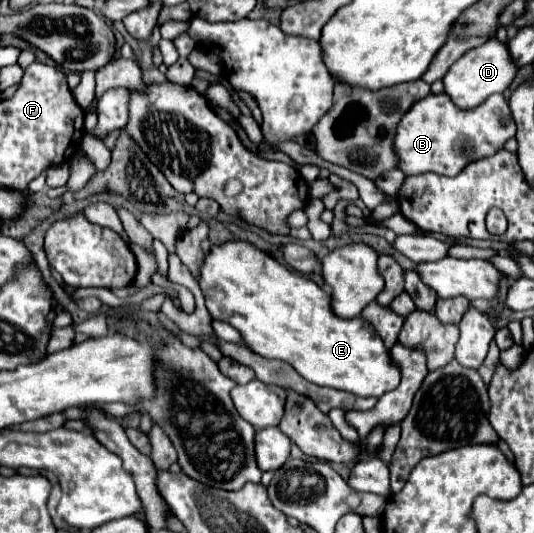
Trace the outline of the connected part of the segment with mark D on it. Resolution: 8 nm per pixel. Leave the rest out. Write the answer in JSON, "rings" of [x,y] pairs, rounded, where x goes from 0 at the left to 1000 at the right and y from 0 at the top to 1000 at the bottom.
{"rings":[[[919,71],[916,79],[908,79],[897,90],[878,94],[875,101],[867,101],[830,143],[830,158],[833,158],[833,176],[841,184],[848,184],[852,199],[860,199],[863,206],[878,206],[897,199],[908,184],[916,184],[919,176],[942,176],[953,158],[961,154],[968,139],[968,124],[957,116],[953,109],[953,94],[949,83],[938,83],[931,71]]]}

